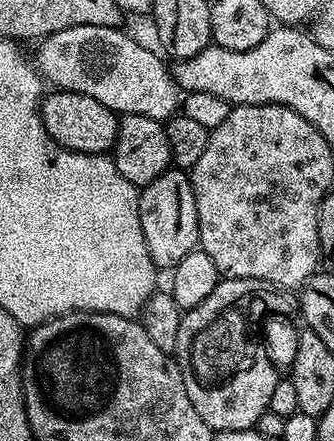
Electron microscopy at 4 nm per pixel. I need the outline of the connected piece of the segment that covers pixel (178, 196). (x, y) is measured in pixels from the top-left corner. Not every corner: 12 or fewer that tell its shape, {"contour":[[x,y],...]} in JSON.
{"contour":[[176,166],[139,192],[159,270],[198,247],[193,182]]}

